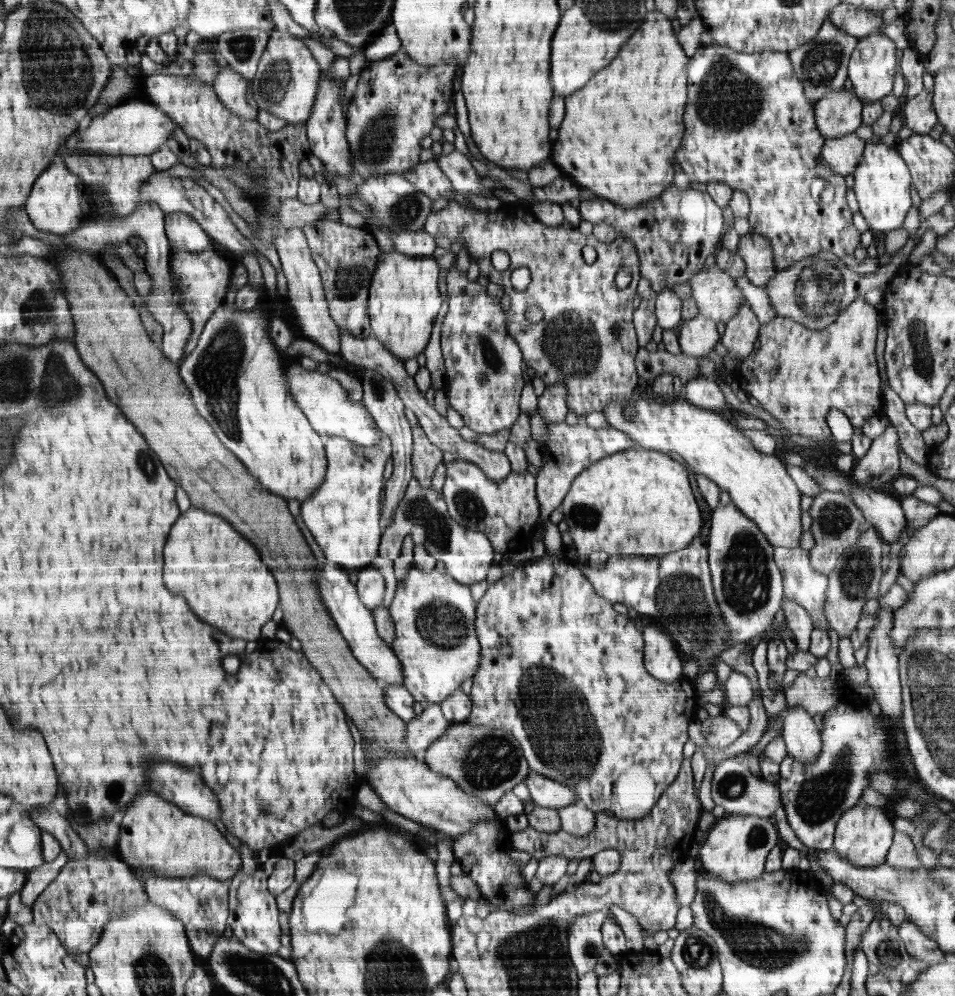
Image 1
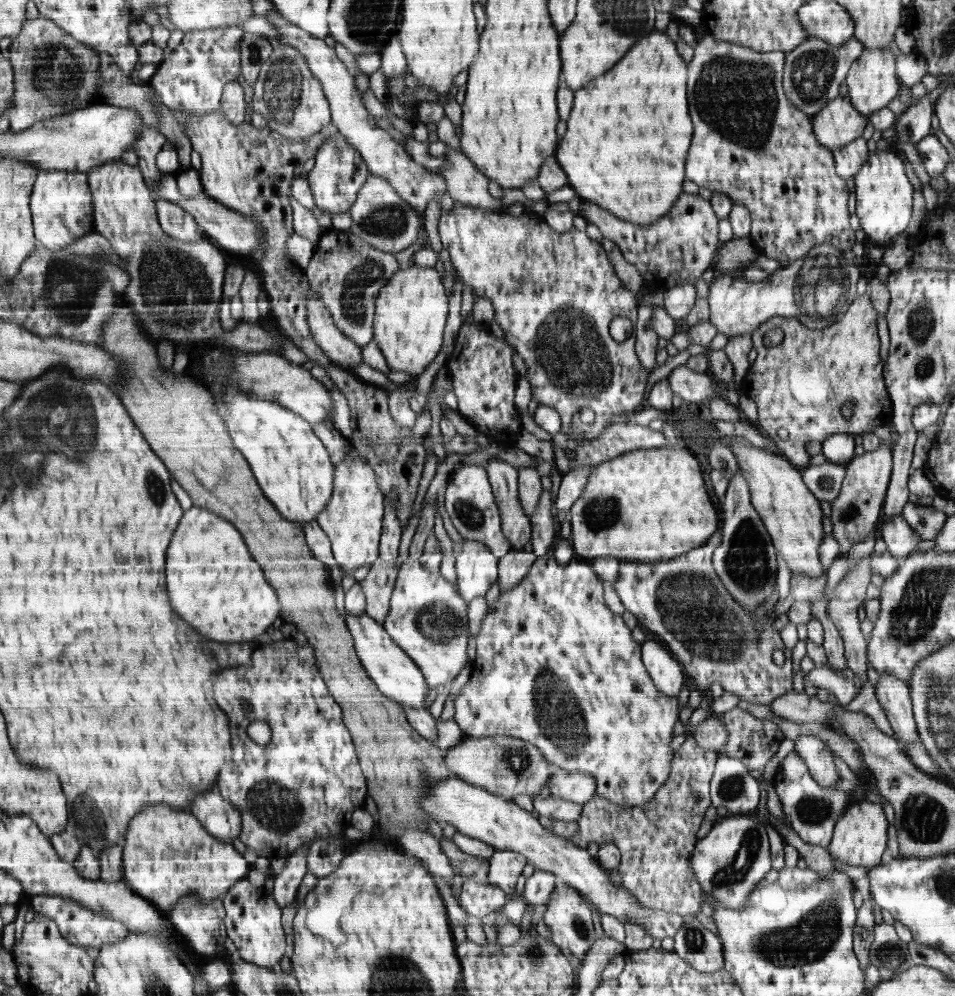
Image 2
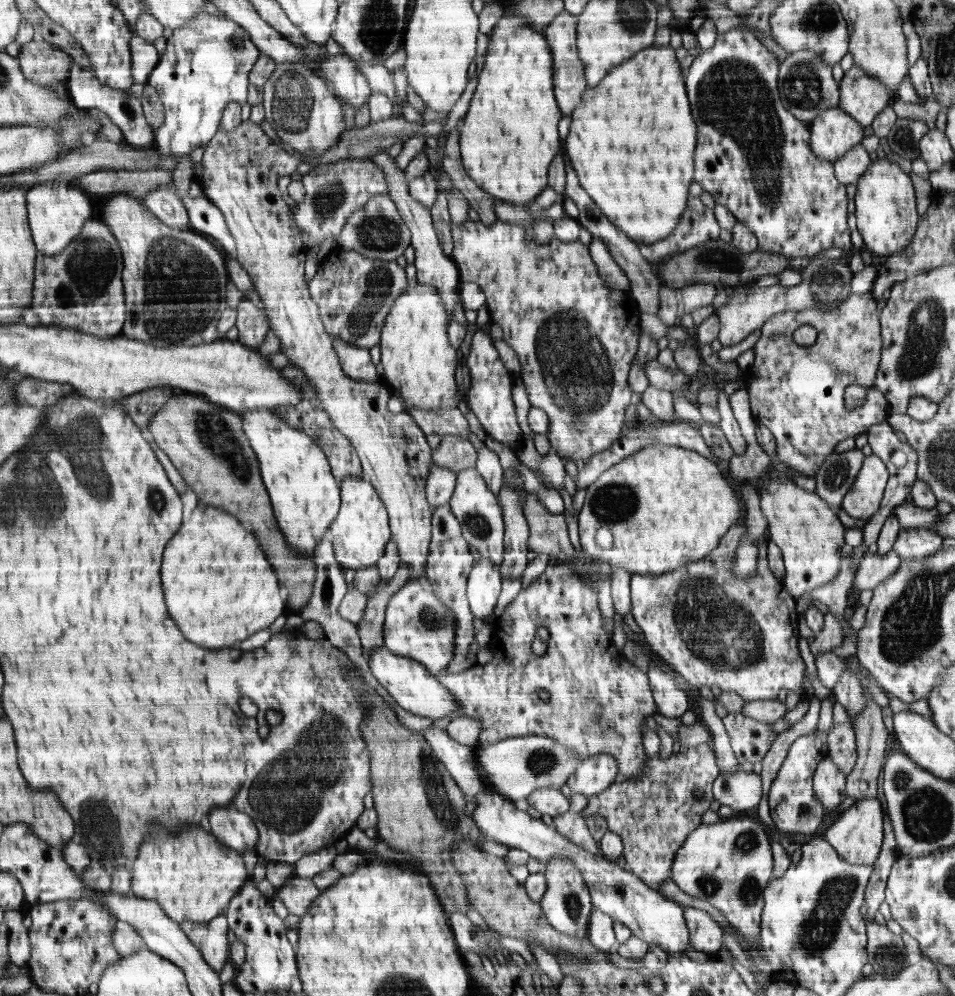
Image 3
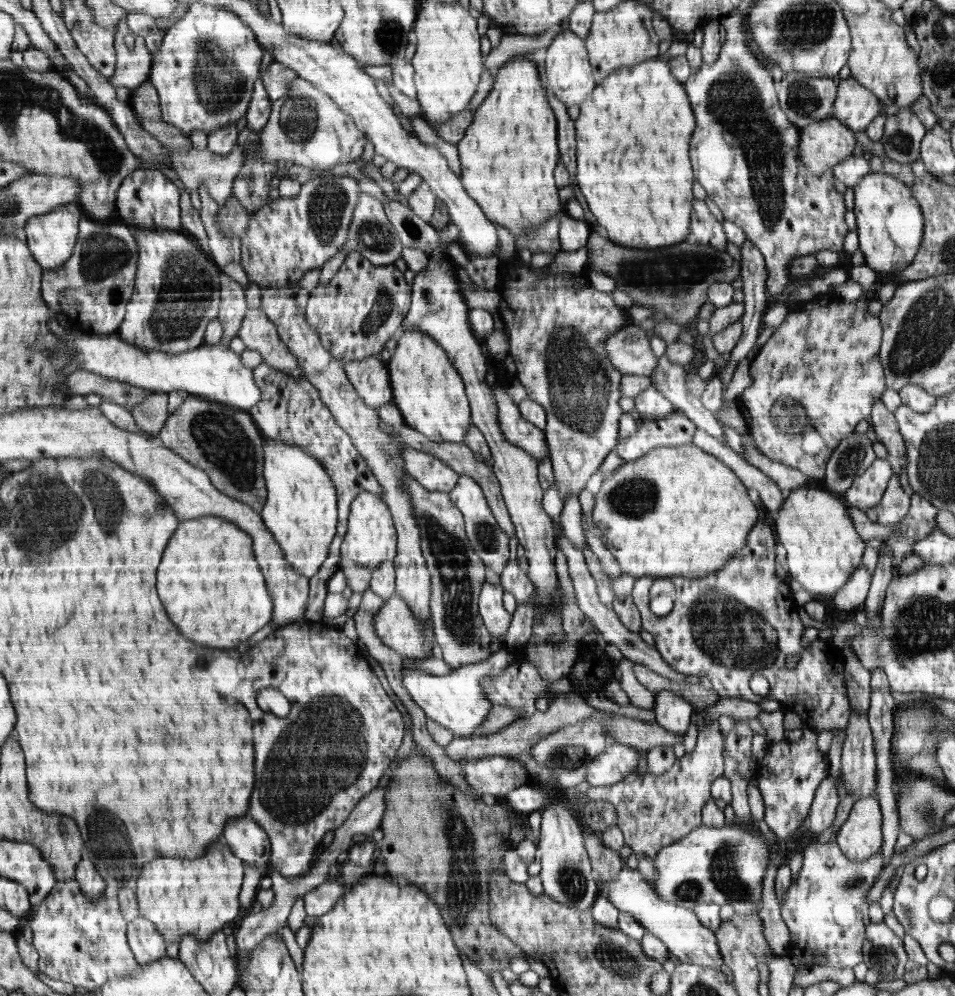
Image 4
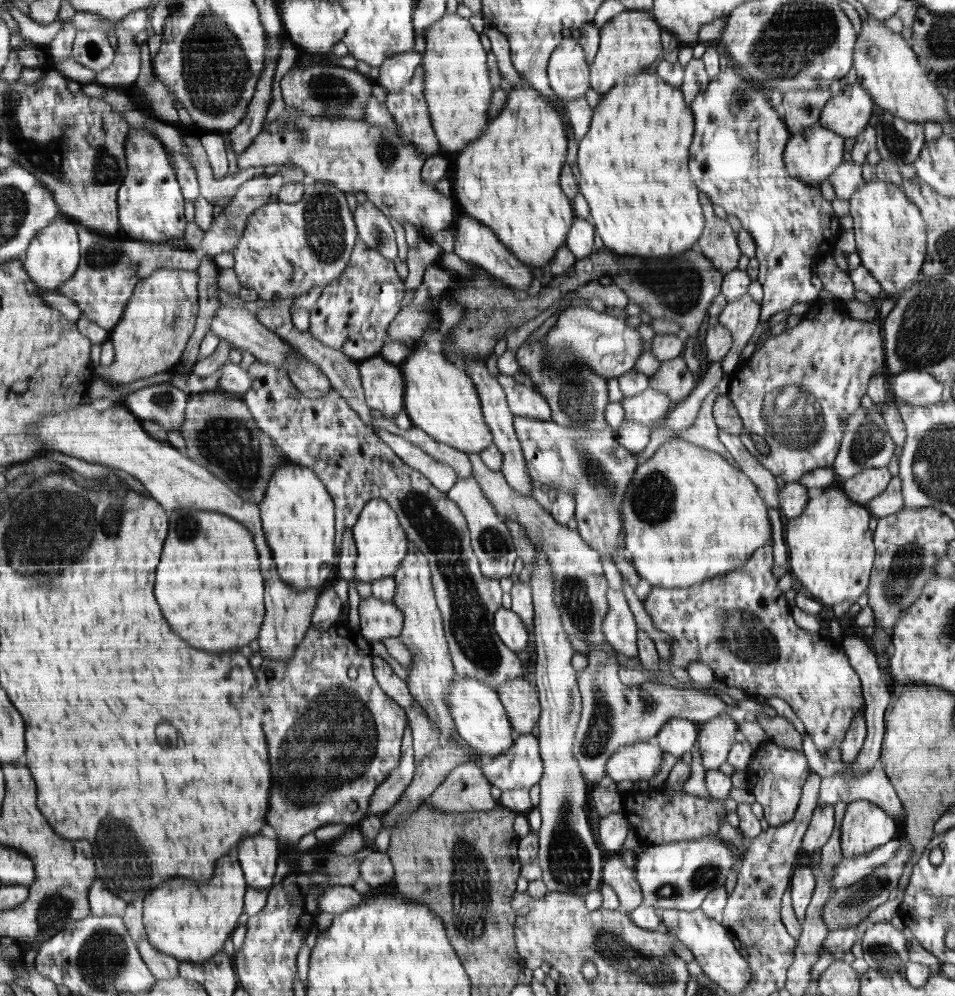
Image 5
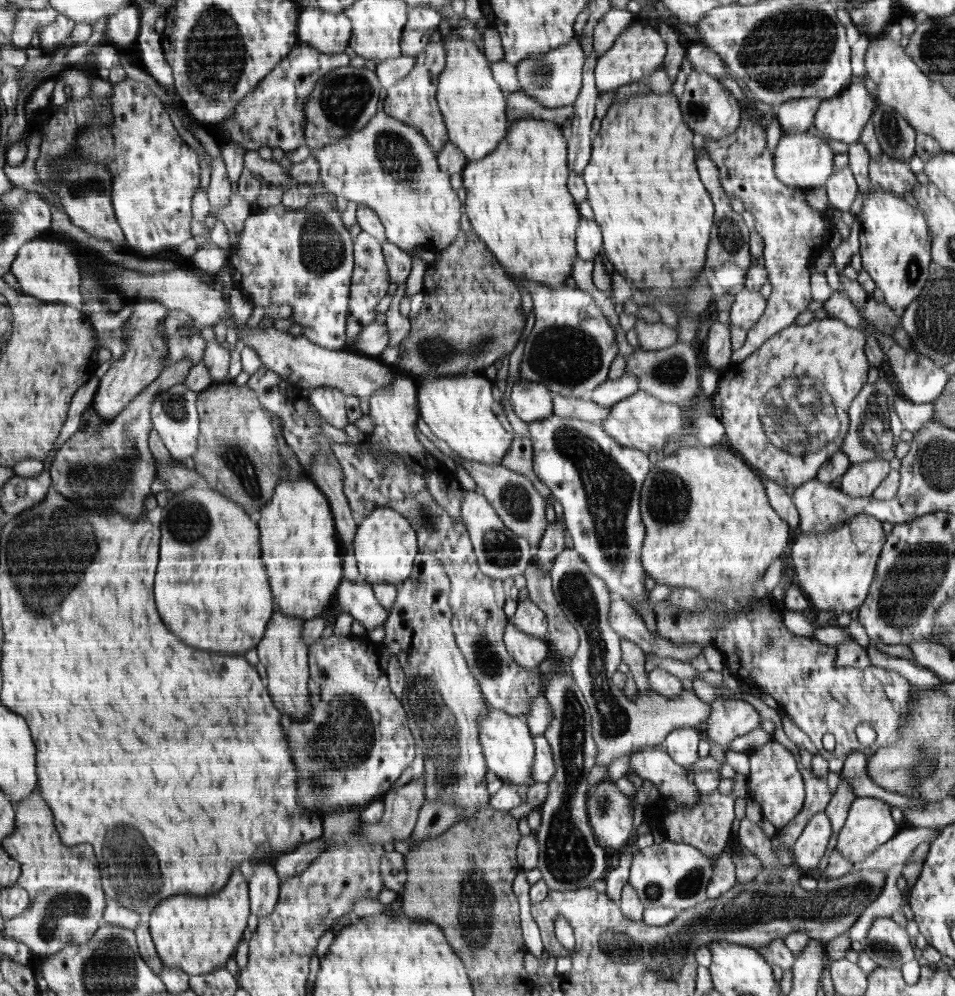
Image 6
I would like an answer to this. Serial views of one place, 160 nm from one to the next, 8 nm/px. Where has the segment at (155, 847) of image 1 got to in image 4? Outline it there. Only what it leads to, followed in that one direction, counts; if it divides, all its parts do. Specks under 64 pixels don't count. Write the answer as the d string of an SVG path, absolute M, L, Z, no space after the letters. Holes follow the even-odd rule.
M223 840L210 844L210 852L198 860L182 858L162 858L154 864L144 864L140 879L137 880L137 901L140 916L150 920L169 940L182 940L186 935L194 935L200 942L212 938L214 930L234 922L240 912L240 886L244 876L241 857L230 854Z

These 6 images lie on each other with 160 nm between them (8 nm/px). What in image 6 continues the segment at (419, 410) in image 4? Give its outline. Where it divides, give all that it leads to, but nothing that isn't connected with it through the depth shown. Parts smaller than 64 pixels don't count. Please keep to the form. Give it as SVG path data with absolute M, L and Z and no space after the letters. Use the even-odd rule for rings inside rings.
M460 374L418 379L418 405L430 431L462 458L500 465L516 434L506 419L504 407L494 400L495 385L491 375L463 377Z

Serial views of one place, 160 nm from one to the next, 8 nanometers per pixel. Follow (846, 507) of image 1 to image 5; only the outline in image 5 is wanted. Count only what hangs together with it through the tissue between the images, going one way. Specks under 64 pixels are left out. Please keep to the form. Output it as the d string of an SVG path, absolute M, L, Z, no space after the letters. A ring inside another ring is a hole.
M888 467L867 468L843 481L841 488L851 501L865 506L867 502L884 492L891 478Z

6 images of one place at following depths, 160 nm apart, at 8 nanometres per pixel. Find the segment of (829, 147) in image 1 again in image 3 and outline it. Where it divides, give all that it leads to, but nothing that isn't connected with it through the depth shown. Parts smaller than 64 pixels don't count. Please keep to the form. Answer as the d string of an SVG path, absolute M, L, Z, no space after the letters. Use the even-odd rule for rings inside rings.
M862 144L853 146L845 156L833 163L835 178L842 185L858 183L862 174L871 166L868 152Z

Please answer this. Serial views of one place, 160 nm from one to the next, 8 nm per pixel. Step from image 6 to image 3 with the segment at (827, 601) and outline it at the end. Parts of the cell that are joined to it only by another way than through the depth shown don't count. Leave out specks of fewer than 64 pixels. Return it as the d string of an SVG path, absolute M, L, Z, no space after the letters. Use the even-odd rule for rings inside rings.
M766 477L759 481L761 511L767 520L772 540L780 548L785 564L783 588L794 599L813 588L829 583L837 574L842 558L840 548L844 541L844 526L833 507L816 493L802 489L788 478Z

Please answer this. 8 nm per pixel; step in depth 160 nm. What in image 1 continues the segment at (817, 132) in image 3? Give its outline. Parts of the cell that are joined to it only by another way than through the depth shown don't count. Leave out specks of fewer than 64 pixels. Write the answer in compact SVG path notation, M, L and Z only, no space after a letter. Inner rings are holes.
M853 89L828 92L813 107L816 126L825 139L852 134L863 122L863 102Z

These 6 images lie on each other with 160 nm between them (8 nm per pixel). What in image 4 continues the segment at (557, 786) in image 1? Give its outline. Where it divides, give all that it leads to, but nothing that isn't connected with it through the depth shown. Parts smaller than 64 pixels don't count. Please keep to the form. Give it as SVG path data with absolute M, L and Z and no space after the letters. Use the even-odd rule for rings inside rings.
M611 743L588 765L586 782L590 787L610 787L621 782L636 773L640 753L631 746Z

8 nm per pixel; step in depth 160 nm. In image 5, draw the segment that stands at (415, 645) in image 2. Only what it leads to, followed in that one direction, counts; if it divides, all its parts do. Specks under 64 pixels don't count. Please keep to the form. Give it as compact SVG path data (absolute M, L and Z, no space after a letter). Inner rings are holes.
M376 597L362 598L359 602L359 628L367 640L384 641L400 637L405 622L405 613L393 602Z

